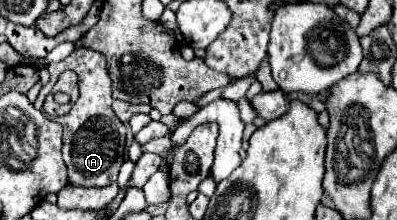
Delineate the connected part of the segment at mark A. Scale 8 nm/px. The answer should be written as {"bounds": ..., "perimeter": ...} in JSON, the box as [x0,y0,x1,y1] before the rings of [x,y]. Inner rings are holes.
{"bounds":[35,48,125,186],"perimeter":[[[79,48],[71,52],[65,60],[49,64],[47,66],[51,80],[47,86],[41,88],[39,96],[35,100],[35,108],[43,111],[45,96],[55,86],[57,78],[65,70],[73,70],[79,76],[79,98],[73,104],[73,108],[65,116],[57,116],[57,120],[63,126],[63,160],[69,172],[69,182],[75,186],[109,186],[117,180],[119,168],[123,164],[123,152],[125,152],[125,126],[117,120],[117,116],[111,110],[111,78],[107,74],[107,62],[105,56]]]}

